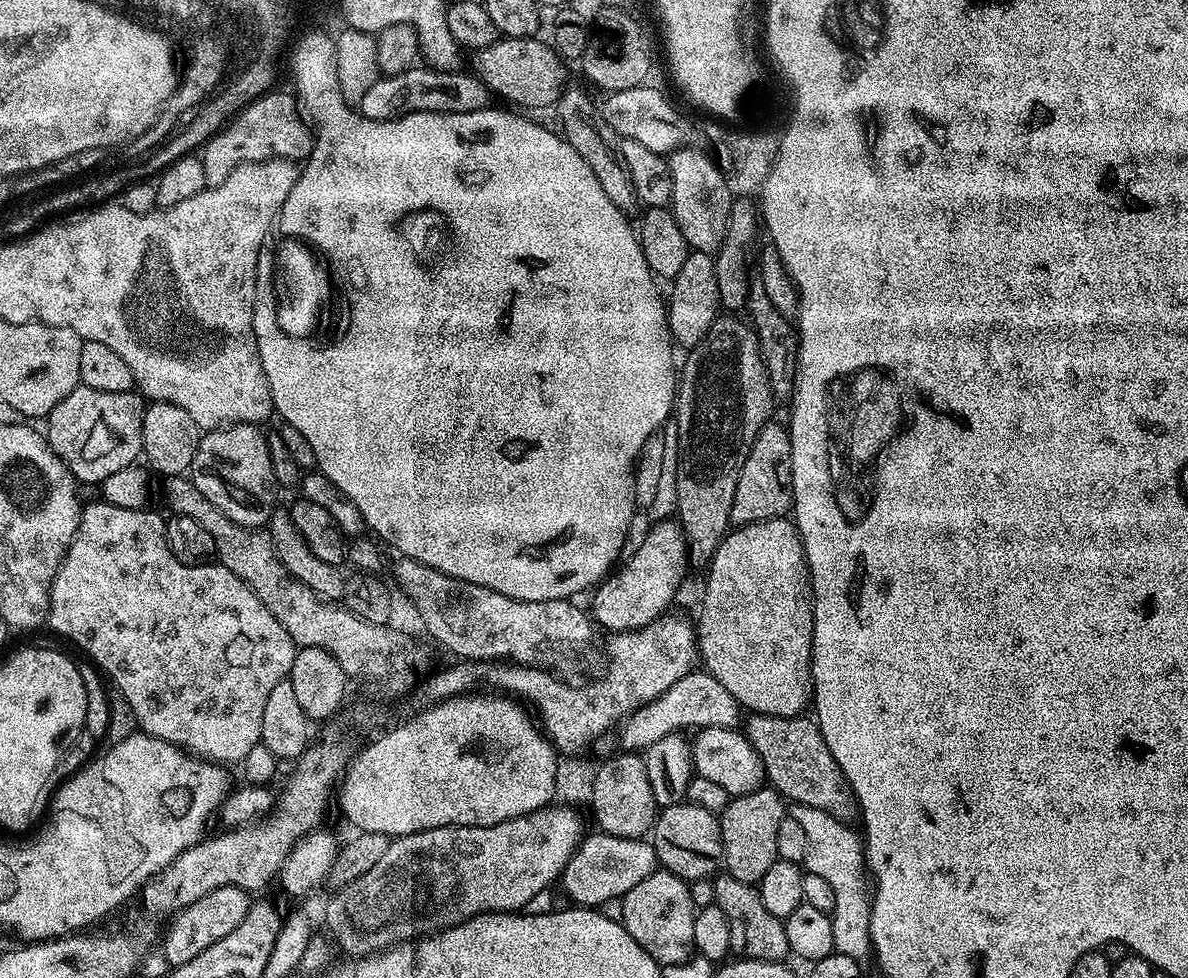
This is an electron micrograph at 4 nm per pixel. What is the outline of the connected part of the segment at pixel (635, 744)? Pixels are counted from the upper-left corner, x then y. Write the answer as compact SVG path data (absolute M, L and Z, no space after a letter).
M693 670L678 678L670 690L642 705L623 721L619 729L620 744L624 747L621 749L628 754L640 754L662 738L683 733L683 728L736 728L741 720L742 709L734 694L730 694L730 690L706 670Z

